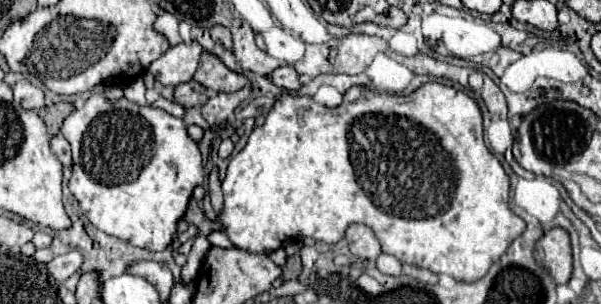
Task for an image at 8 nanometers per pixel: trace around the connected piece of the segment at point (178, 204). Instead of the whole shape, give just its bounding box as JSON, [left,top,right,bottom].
[61,93,205,251]

